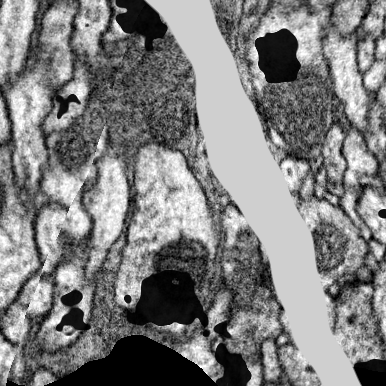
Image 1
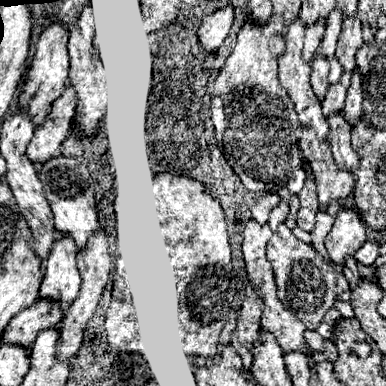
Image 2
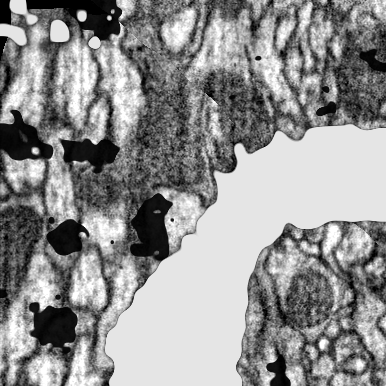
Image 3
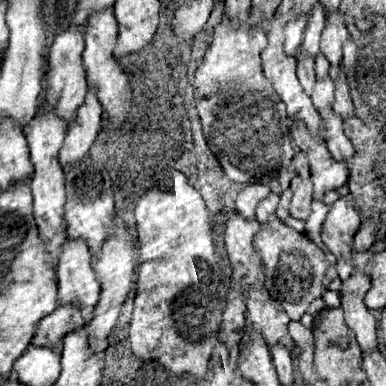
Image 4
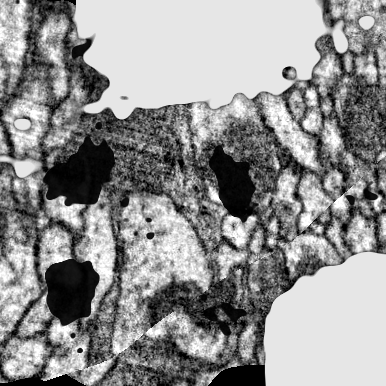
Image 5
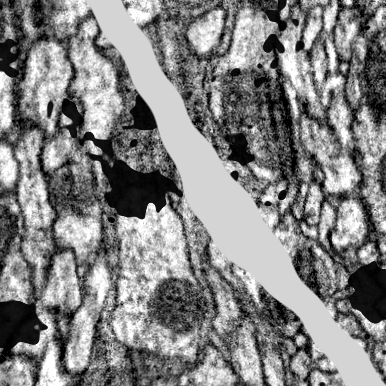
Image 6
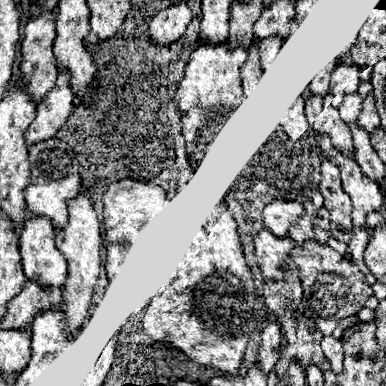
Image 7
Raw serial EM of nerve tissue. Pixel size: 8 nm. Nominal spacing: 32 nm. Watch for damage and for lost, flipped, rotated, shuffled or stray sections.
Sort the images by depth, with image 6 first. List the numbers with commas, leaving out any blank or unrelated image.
6, 3, 2, 4, 7, 1, 5

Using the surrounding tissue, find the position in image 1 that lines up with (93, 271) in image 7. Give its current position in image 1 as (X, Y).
(114, 233)

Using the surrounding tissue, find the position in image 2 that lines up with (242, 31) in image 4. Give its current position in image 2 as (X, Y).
(263, 39)

